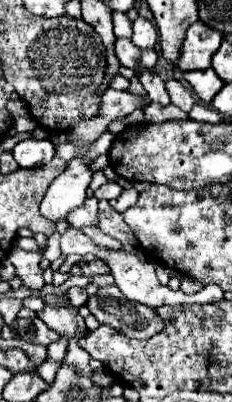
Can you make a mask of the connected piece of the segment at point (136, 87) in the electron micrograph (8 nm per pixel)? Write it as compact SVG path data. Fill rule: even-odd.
M137 69L137 71L135 71L135 75L133 75L133 77L130 79L129 87L129 91L131 91L131 93L135 93L135 95L143 95L143 97L147 99L147 103L145 103L145 105L141 107L142 110L144 110L151 102L147 92L145 92L143 86L139 81L139 75L141 75L143 71L155 71L155 69Z

